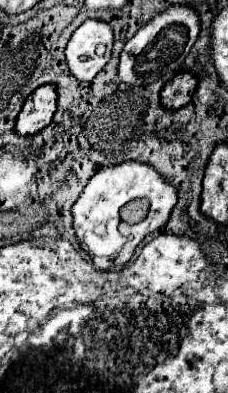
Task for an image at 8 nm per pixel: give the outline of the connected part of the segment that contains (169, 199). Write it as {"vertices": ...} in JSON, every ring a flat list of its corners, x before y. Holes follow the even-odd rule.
{"vertices":[[127,160,127,162,117,164,117,166,101,168,101,170,89,180,89,184,87,184,85,190,83,190,83,194,79,196,79,200,77,200,75,206,73,206,73,228,75,228,75,232,77,232,77,238,79,238,81,246,83,246,85,234,93,232,93,234,103,236,103,234,107,232,107,226,109,226,109,224,117,224,119,234,123,234,125,238,129,238,129,240,127,240,129,250,135,252,135,248,141,244,141,240,145,240,145,236,149,236,149,234,155,232,155,230,165,228,165,224,169,222,171,210,173,210,173,206,177,204,177,200,179,200,179,198,177,198,177,188,175,188,171,182,167,182,153,166,149,166,149,164,145,164,145,162],[119,210,120,216,124,221,133,222,135,218,134,222,139,222,139,224,135,224,135,226,125,224,125,222,119,218]]}

